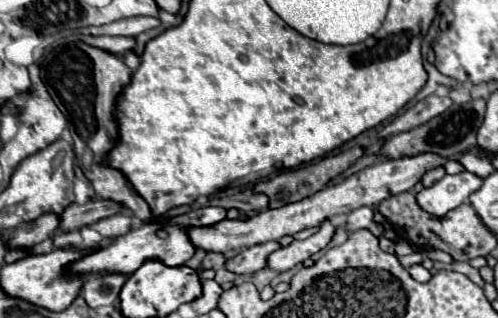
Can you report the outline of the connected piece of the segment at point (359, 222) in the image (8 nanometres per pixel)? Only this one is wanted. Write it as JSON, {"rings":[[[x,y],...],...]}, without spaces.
{"rings":[[[357,208],[357,210],[353,210],[347,216],[347,220],[345,220],[345,230],[347,232],[355,232],[355,230],[365,228],[365,230],[371,230],[375,236],[380,237],[382,230],[374,223],[373,215],[374,211],[371,208]]]}

